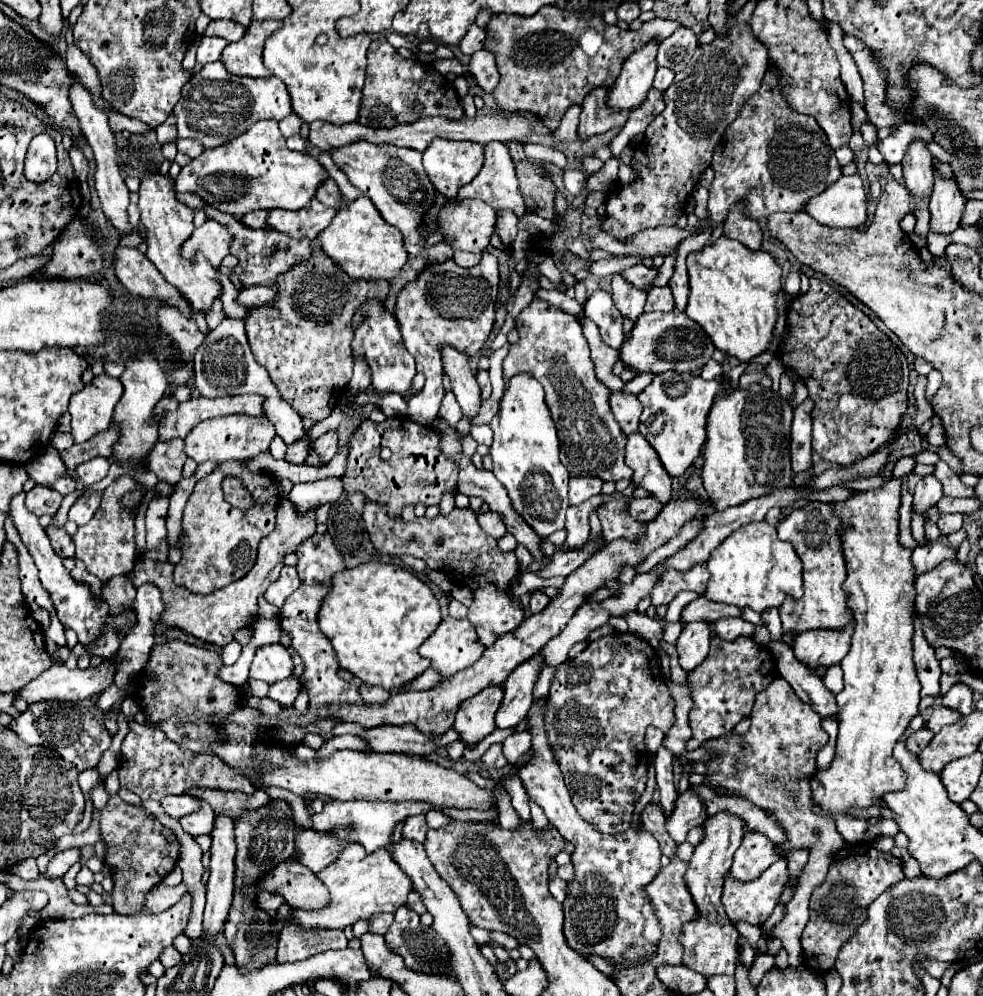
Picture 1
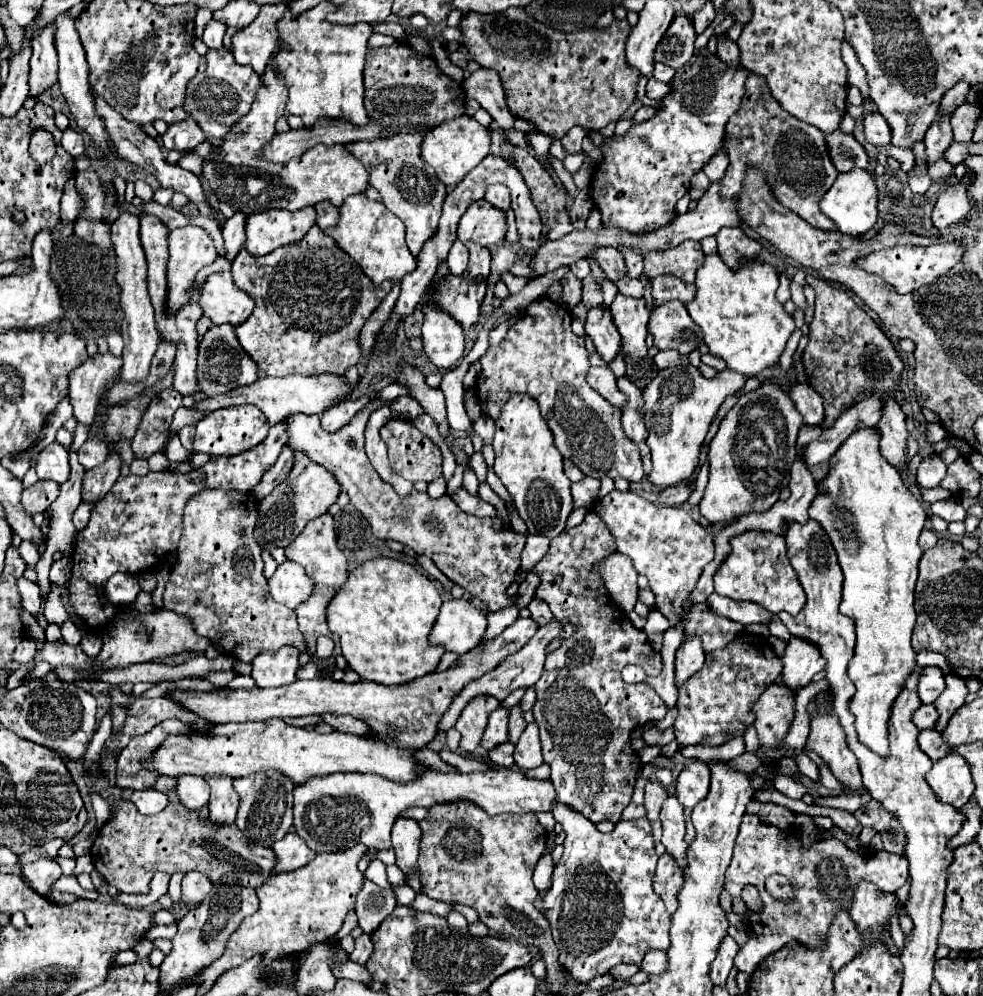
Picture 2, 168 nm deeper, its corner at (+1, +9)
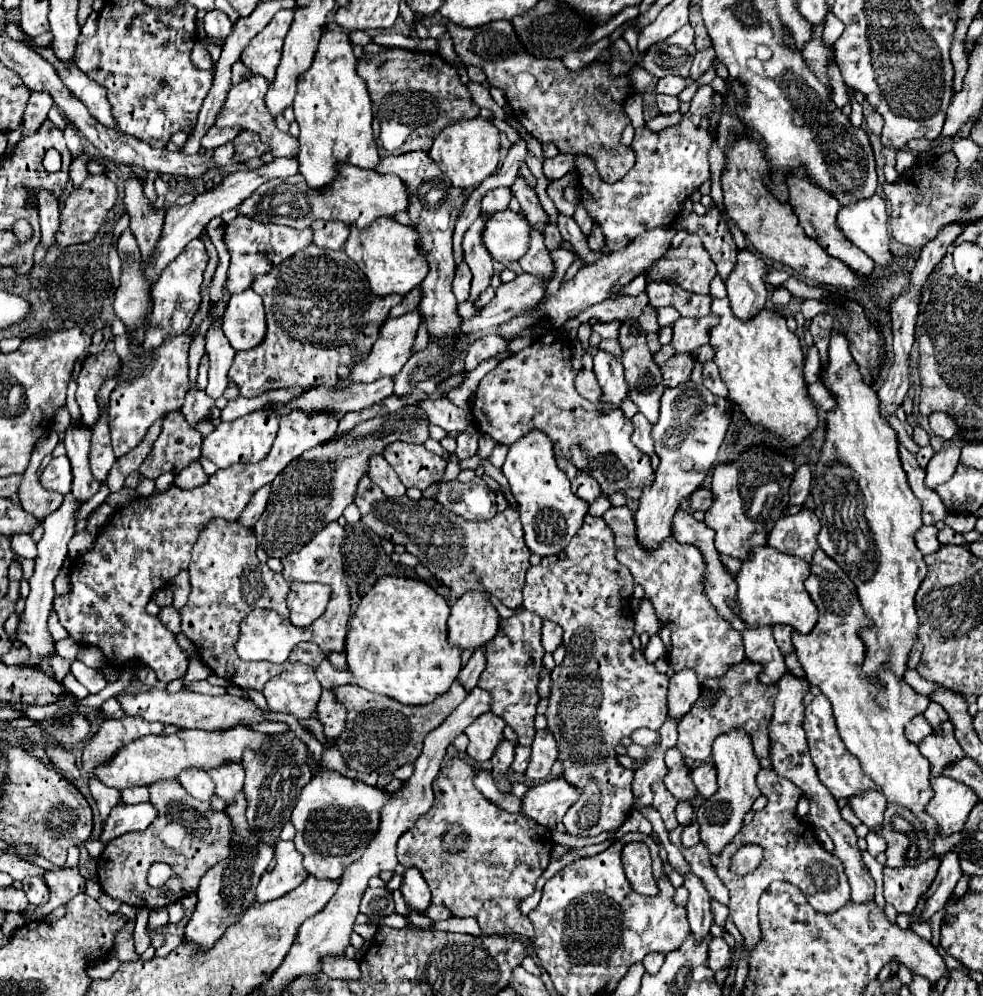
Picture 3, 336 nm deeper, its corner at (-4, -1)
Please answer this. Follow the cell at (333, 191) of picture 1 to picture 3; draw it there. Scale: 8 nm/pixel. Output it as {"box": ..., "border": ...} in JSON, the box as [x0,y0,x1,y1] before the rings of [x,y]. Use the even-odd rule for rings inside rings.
{"box":[312,220,350,250],"border":[[[318,220],[312,224],[312,230],[314,230],[314,244],[328,250],[340,250],[350,234],[350,228],[342,222]]]}

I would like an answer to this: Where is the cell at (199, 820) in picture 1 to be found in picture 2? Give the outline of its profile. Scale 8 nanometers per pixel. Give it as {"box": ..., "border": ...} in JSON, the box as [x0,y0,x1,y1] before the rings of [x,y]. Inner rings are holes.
{"box":[177,774,209,810],"border":[[[193,774],[179,776],[177,790],[181,804],[187,806],[189,810],[201,810],[201,806],[209,802],[209,784],[201,776],[193,776]]]}

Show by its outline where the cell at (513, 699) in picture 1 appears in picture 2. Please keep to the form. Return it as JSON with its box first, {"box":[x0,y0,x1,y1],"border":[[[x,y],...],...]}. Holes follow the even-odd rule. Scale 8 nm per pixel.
{"box":[481,708,509,750],"border":[[[497,708],[489,716],[489,724],[487,724],[487,730],[481,740],[481,746],[485,750],[493,750],[495,746],[507,742],[507,718],[509,718],[509,710],[505,710],[505,708]]]}

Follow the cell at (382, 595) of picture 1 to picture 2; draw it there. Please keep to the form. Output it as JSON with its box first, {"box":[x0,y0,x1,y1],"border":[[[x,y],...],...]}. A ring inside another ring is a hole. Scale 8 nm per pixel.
{"box":[327,558,445,684],"border":[[[375,558],[357,566],[345,586],[327,606],[329,630],[339,634],[343,656],[363,680],[379,684],[405,684],[437,670],[445,648],[431,646],[429,634],[439,616],[441,596],[435,584],[413,566]]]}

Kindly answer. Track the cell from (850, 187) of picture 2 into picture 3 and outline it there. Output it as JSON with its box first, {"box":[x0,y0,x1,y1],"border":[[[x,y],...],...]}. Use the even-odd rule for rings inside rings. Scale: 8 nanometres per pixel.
{"box":[836,194,892,266],"border":[[[880,194],[842,206],[836,222],[844,236],[864,250],[876,264],[886,266],[892,260],[888,248],[888,214]]]}

